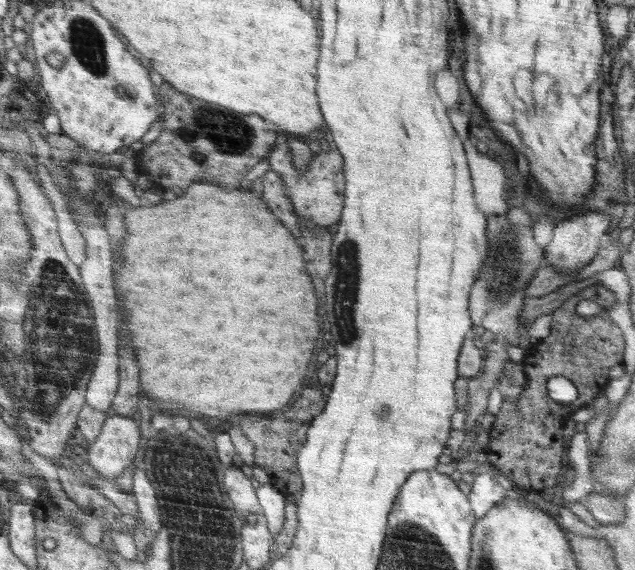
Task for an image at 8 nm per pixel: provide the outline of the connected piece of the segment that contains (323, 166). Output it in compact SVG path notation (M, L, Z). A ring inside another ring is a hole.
M281 139L267 155L270 170L283 179L287 198L293 205L299 219L310 220L319 226L331 226L342 218L343 190L346 190L343 180L344 164L339 151L323 151L314 154L306 171L299 172L290 153L290 145Z

